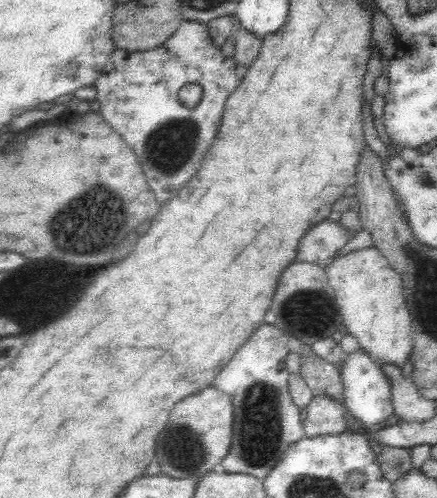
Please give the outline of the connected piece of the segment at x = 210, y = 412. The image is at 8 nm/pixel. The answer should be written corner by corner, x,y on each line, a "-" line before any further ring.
204,388
178,402
168,426
156,439
155,457
161,464
161,473
181,479
204,476
213,470
230,450
233,418
232,401
216,388

